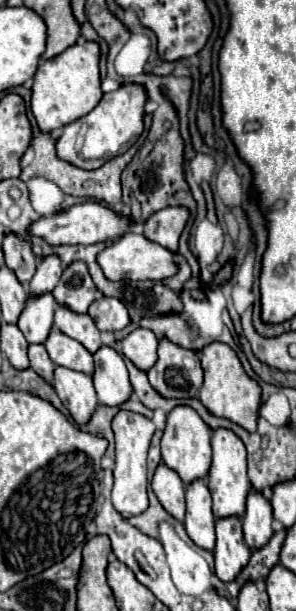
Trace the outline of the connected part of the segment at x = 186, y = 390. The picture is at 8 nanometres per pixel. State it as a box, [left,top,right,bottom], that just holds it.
[148,340,202,398]

